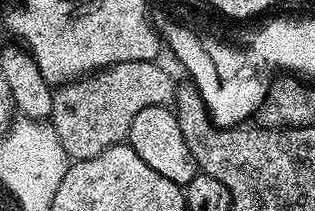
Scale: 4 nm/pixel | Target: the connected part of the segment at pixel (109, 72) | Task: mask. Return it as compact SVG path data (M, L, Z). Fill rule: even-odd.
M158 60L122 61L72 79L54 90L49 123L72 162L93 159L93 155L126 142L133 118L145 107L170 106L174 102L177 82L159 64Z

